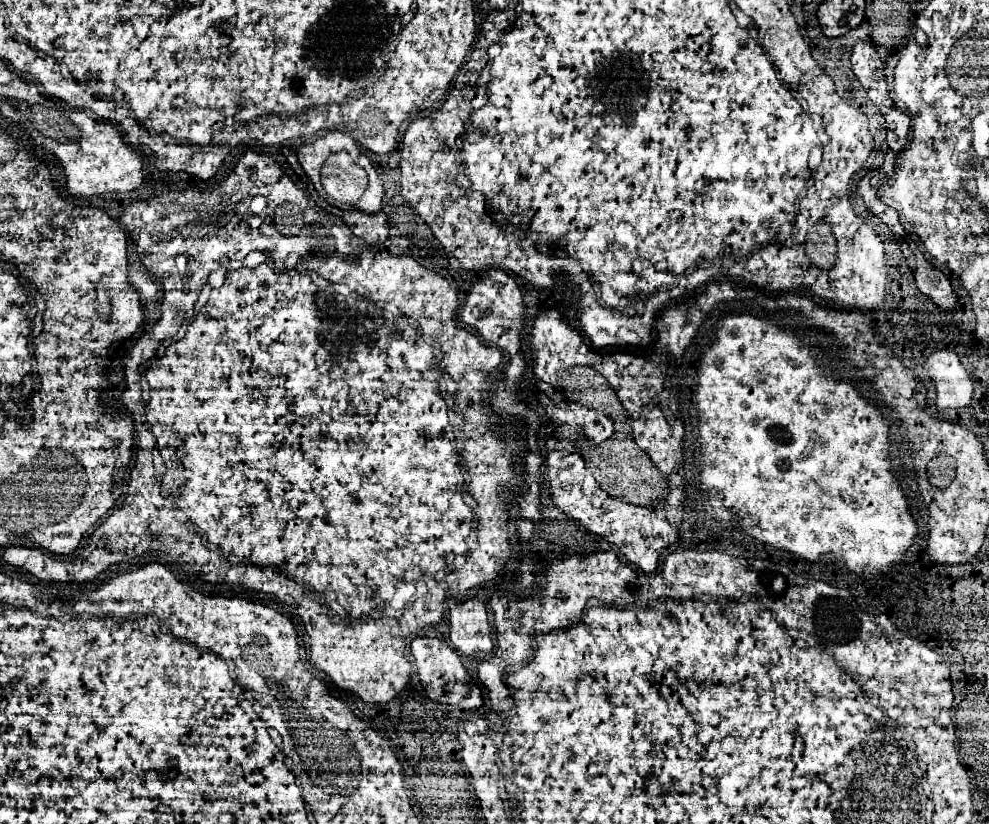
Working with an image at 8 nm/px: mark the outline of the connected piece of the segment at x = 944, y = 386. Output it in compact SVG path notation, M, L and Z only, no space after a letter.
M941 349L933 353L925 363L925 371L935 383L939 411L957 411L971 403L973 377L967 373L955 351Z

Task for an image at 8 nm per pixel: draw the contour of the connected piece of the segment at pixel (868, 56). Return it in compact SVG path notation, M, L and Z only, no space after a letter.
M857 41L851 53L851 67L859 83L873 95L873 101L891 99L891 91L885 79L885 65L869 41Z

